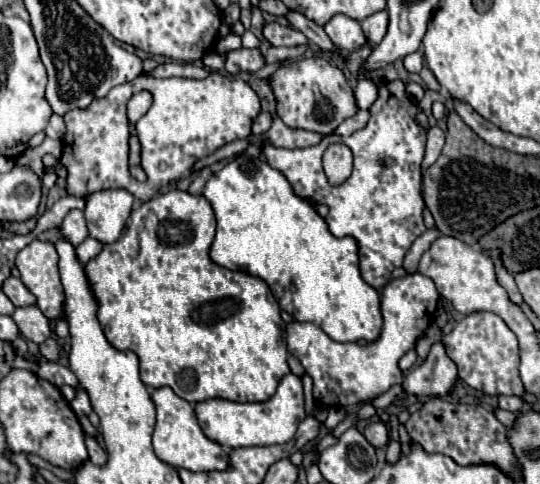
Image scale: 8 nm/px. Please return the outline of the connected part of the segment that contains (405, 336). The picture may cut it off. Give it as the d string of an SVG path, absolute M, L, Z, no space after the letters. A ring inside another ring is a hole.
M415 272L415 274L407 274L405 278L397 278L391 280L383 292L381 292L381 314L383 314L383 328L377 340L373 342L365 342L365 344L357 344L357 342L335 342L331 340L319 326L309 324L309 322L289 322L285 328L285 342L287 342L287 350L289 354L293 354L301 366L305 368L305 372L313 378L313 398L315 402L323 404L323 406L337 406L337 408L347 408L353 406L361 400L371 400L377 398L381 394L385 394L393 384L403 382L403 372L399 368L399 358L409 352L411 348L415 348L417 338L431 326L431 318L435 316L437 310L437 300L439 294L435 290L435 284L431 278Z

